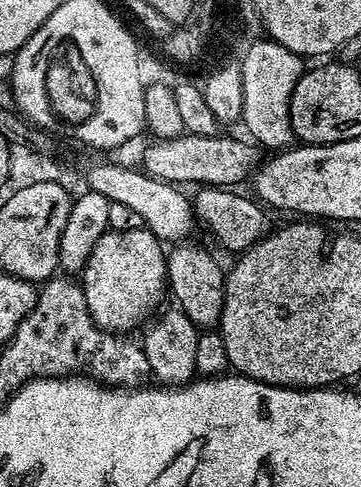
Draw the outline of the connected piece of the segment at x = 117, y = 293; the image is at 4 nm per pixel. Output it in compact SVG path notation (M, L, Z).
M145 226L119 232L107 230L96 242L96 246L92 246L92 254L80 273L80 283L94 323L100 328L105 328L110 334L126 332L129 328L141 329L159 311L158 303L161 302L162 295L167 295L166 258L163 241L153 236Z

